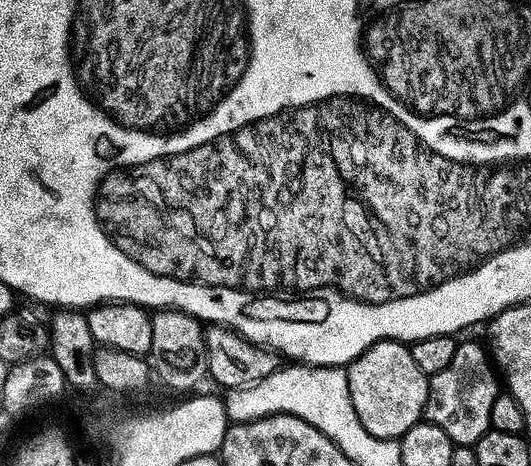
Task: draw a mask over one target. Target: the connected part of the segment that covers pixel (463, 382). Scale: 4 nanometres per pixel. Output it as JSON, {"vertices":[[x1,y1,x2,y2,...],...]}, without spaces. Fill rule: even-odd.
{"vertices":[[463,341,457,347,453,363,441,371,441,375,430,378,431,390,427,400,426,420,441,427,456,447,475,447,482,437,491,432,493,403,497,403,501,392,501,377,486,348,475,341]]}

